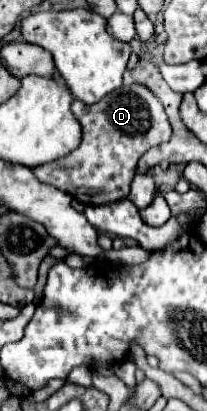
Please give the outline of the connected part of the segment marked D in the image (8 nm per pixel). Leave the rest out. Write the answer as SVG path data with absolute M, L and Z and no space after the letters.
M131 85L119 87L95 105L75 101L71 111L83 127L81 145L57 161L33 167L35 177L69 193L83 205L105 205L125 199L139 157L151 147L165 143L171 135L163 105L147 87Z

